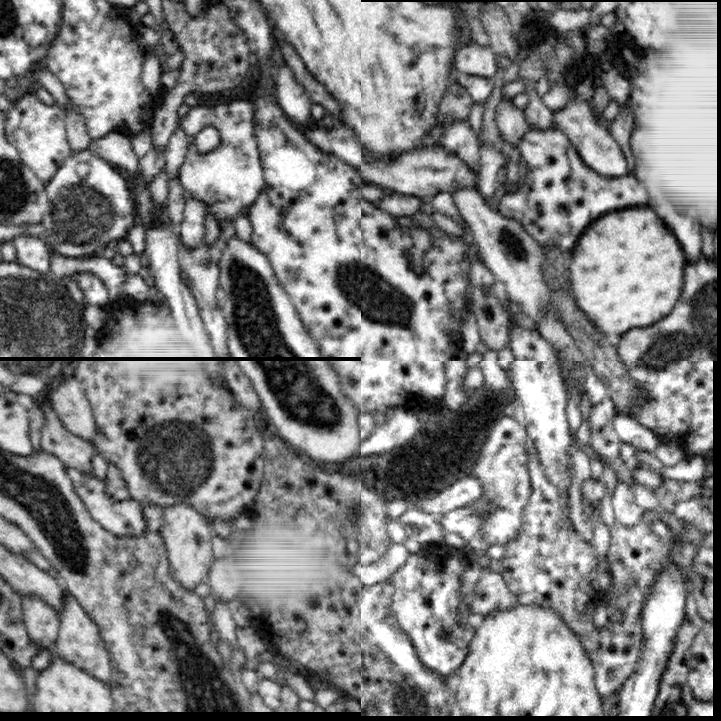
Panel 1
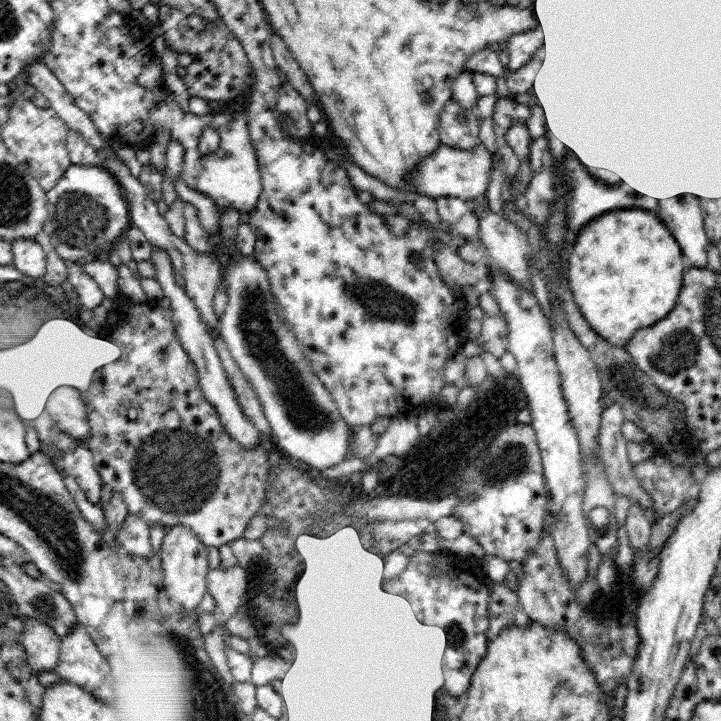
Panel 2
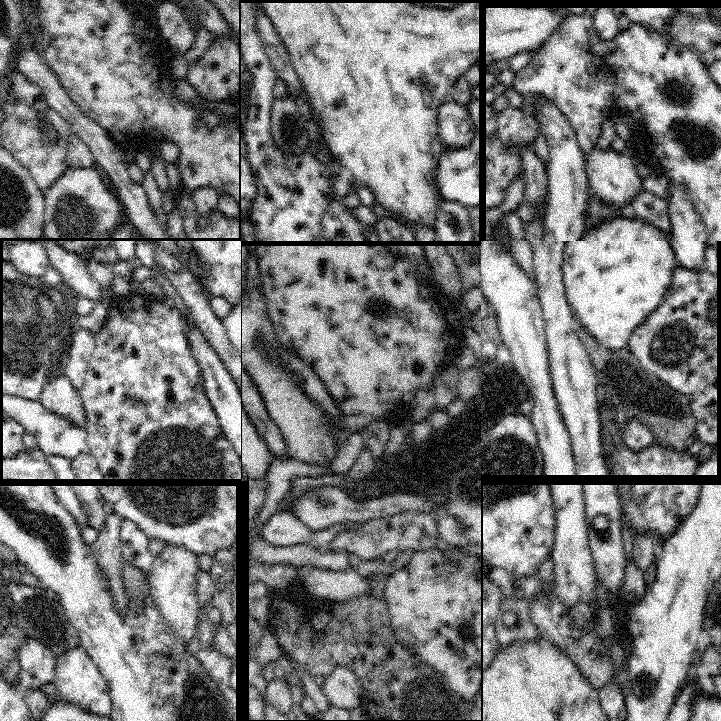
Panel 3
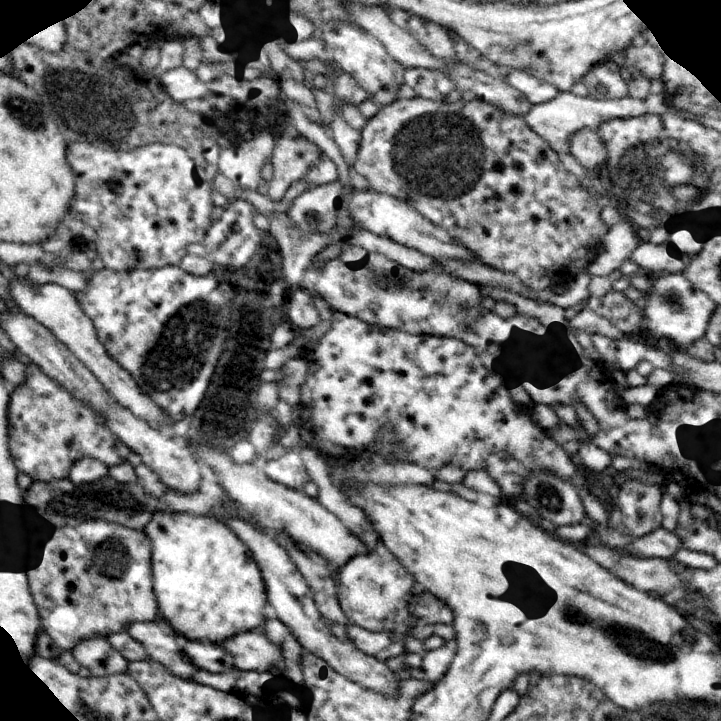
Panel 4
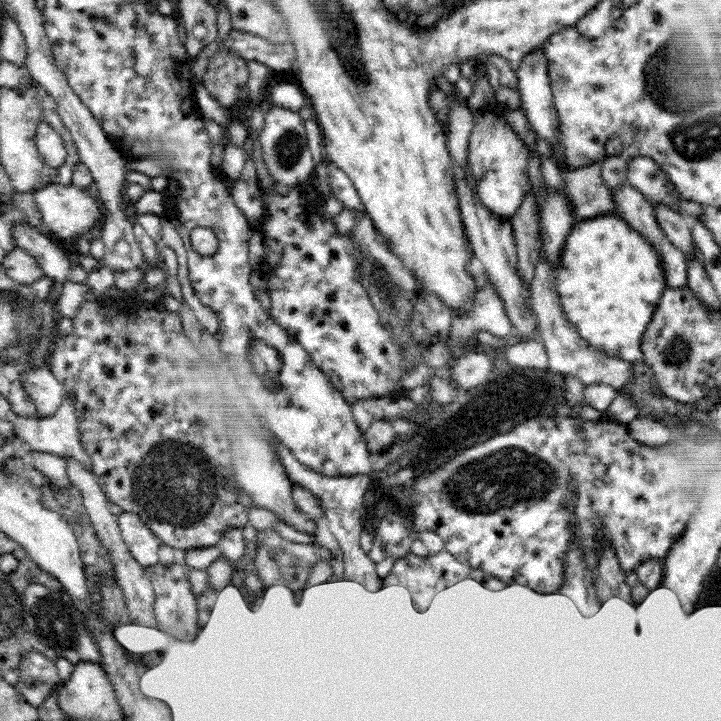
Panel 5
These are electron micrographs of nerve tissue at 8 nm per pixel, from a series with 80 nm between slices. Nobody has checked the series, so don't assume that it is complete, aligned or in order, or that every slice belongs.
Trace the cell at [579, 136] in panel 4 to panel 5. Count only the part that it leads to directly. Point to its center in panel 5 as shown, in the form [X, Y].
[47, 394]

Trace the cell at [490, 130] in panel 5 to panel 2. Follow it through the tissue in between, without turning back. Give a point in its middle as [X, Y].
[463, 174]

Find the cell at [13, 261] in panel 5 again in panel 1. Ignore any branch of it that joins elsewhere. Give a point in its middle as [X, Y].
[33, 253]

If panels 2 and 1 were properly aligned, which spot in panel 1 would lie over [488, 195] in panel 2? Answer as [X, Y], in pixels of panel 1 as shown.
[484, 197]

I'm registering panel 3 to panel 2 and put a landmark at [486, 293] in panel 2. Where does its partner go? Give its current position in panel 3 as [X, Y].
[481, 287]

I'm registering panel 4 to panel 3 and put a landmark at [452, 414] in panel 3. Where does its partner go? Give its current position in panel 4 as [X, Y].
[259, 376]

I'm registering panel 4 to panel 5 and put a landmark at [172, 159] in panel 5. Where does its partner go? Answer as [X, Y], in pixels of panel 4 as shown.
[632, 409]

